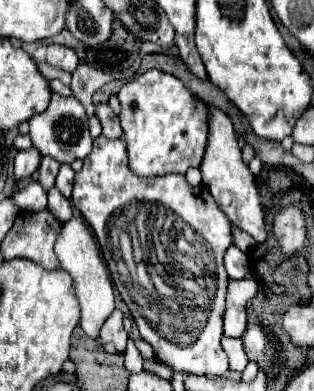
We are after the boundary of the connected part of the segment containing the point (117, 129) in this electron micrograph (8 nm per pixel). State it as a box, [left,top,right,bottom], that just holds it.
[97,104,121,138]

